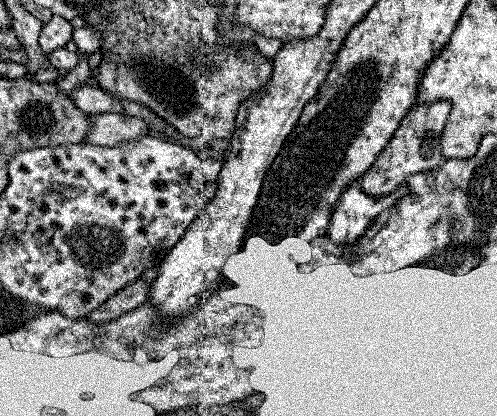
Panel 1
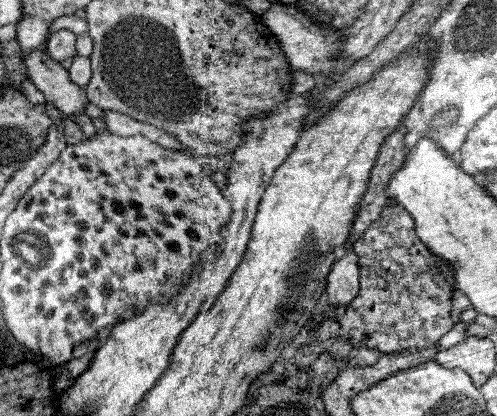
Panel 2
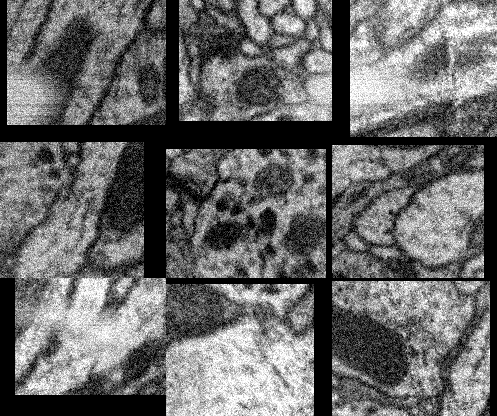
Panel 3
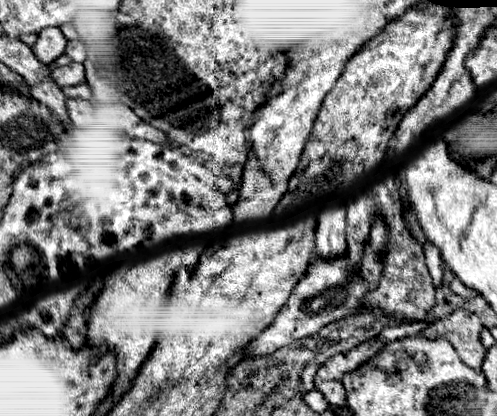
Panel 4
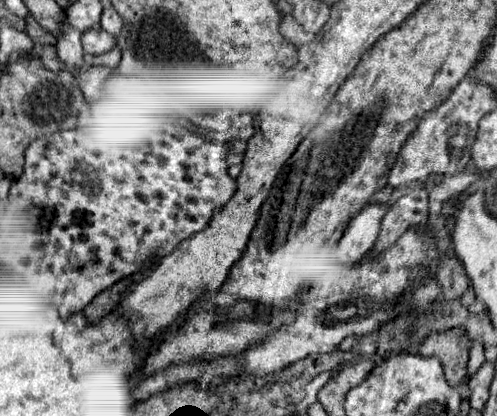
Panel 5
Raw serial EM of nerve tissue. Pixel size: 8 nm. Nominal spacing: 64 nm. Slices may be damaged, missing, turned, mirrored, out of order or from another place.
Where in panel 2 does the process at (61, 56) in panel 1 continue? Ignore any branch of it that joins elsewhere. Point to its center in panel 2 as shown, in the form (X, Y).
(80, 73)

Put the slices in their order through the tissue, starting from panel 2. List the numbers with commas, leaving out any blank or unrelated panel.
2, 4, 5, 3, 1

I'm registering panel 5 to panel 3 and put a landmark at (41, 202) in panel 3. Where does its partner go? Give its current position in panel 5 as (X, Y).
(197, 212)

